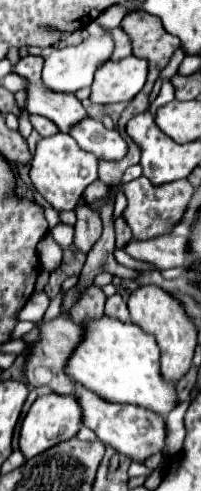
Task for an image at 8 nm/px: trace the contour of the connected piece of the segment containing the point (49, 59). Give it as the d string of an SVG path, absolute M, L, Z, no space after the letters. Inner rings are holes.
M91 22L89 26L87 26L87 30L89 30L89 40L85 40L85 42L81 42L81 44L77 44L77 46L67 46L67 48L53 48L53 46L47 48L39 48L39 47L23 47L19 49L20 57L24 58L26 56L26 52L29 52L31 56L43 56L45 58L45 66L43 66L43 74L41 74L41 82L47 86L47 88L51 88L51 90L55 90L55 92L77 92L77 90L81 90L81 88L87 88L87 86L91 86L91 82L93 82L93 74L95 74L95 70L105 62L105 60L109 60L109 56L111 56L111 52L113 52L113 40L109 38L109 34L101 28L101 26L97 26L95 22Z

